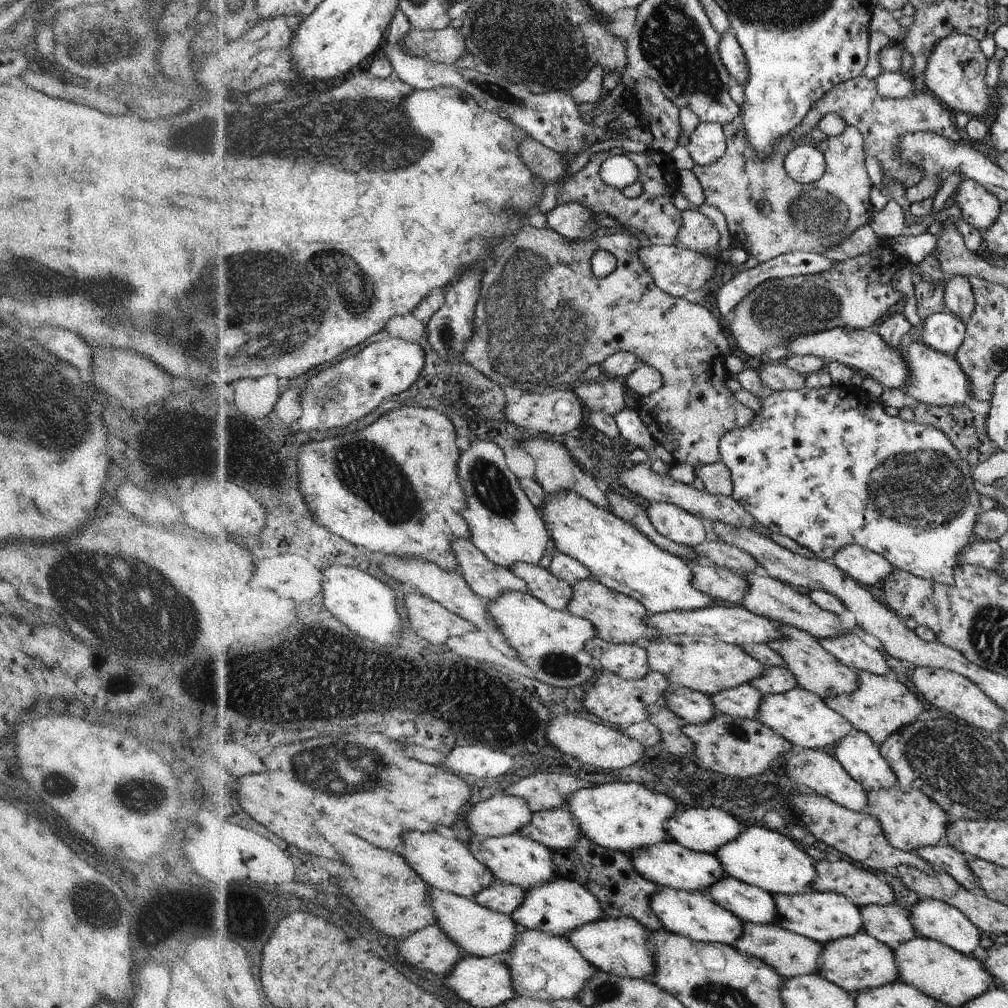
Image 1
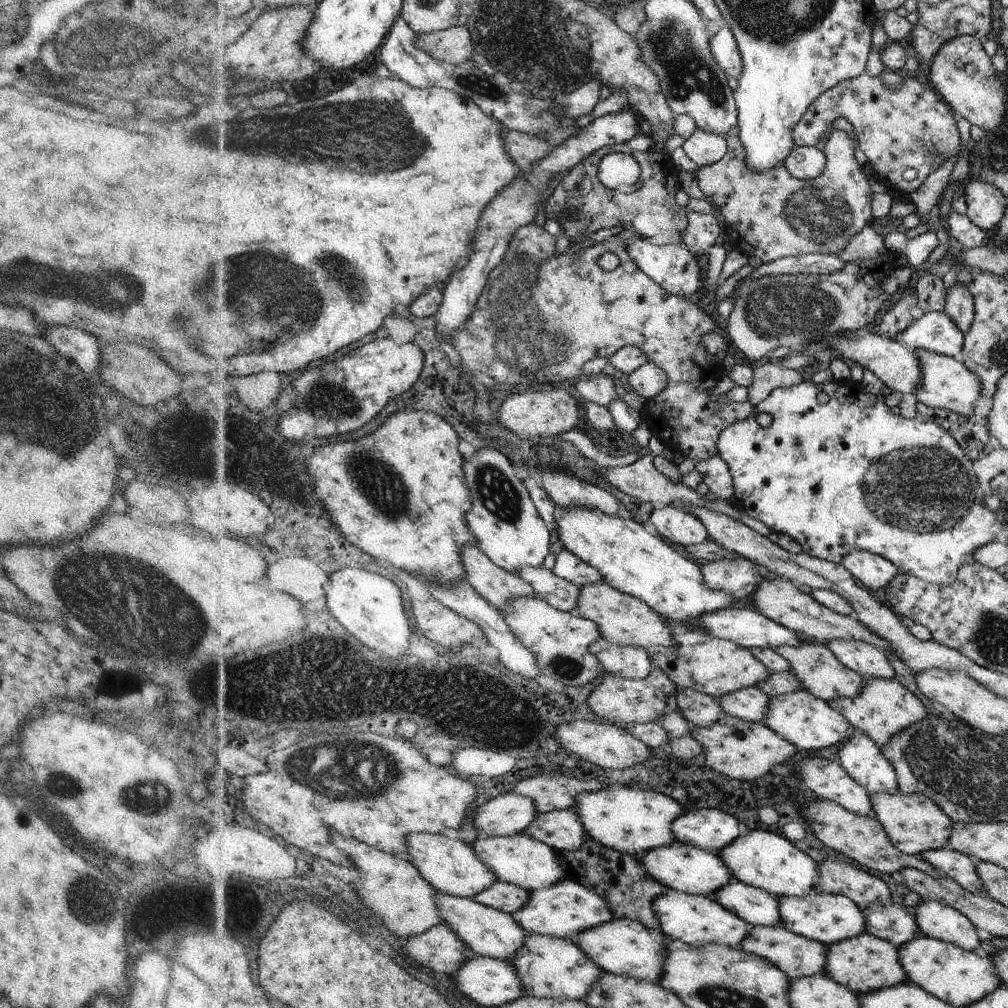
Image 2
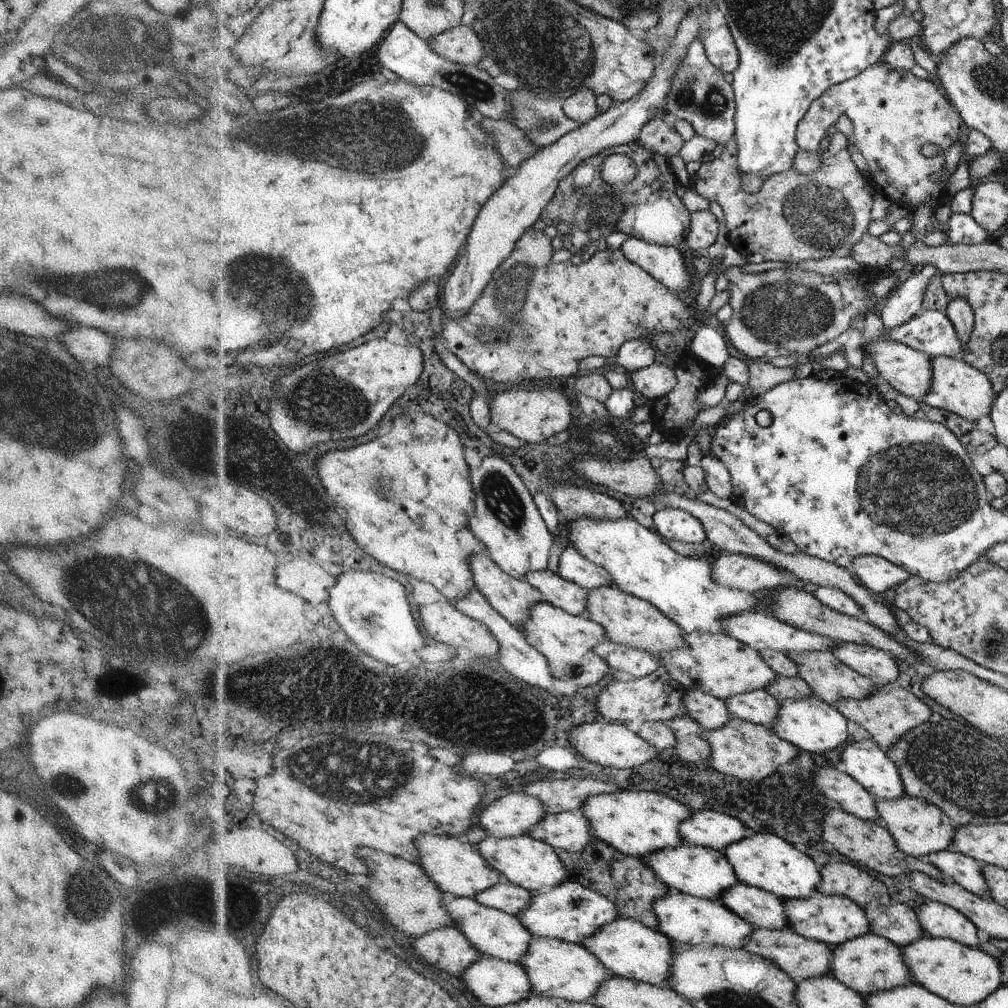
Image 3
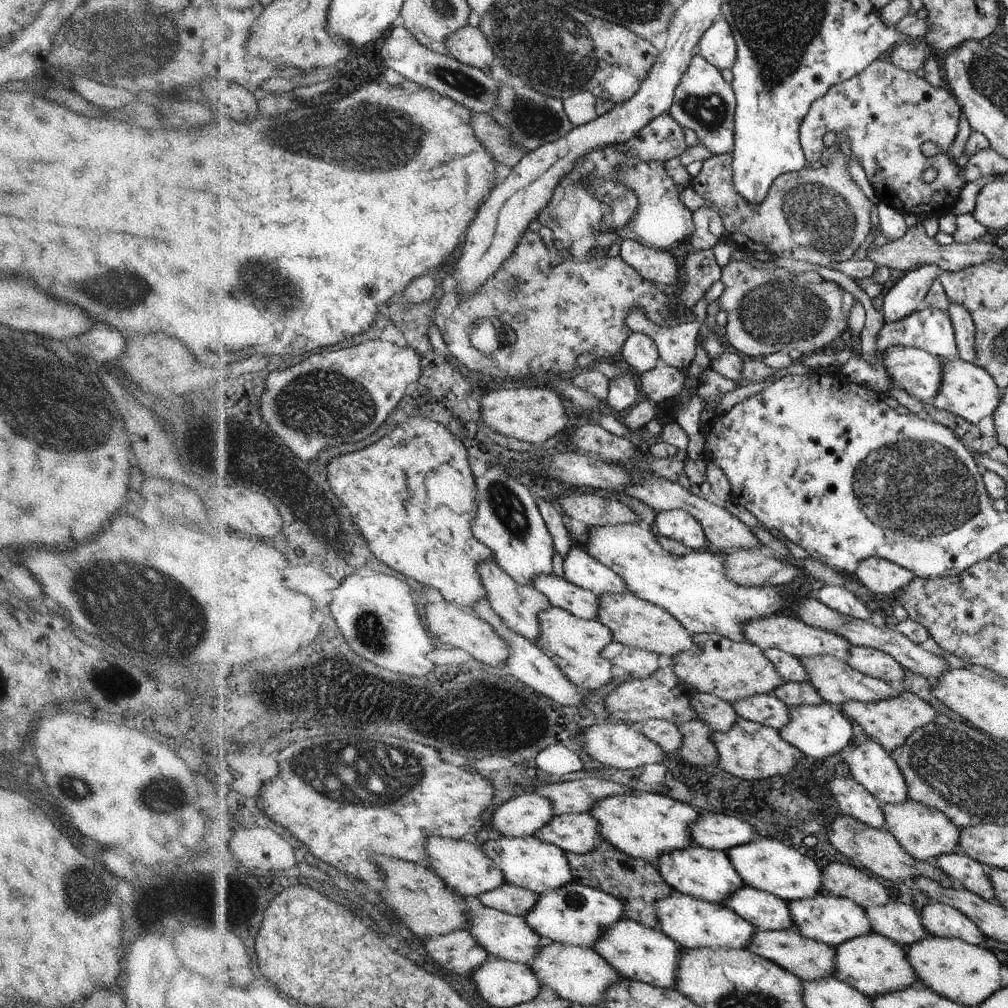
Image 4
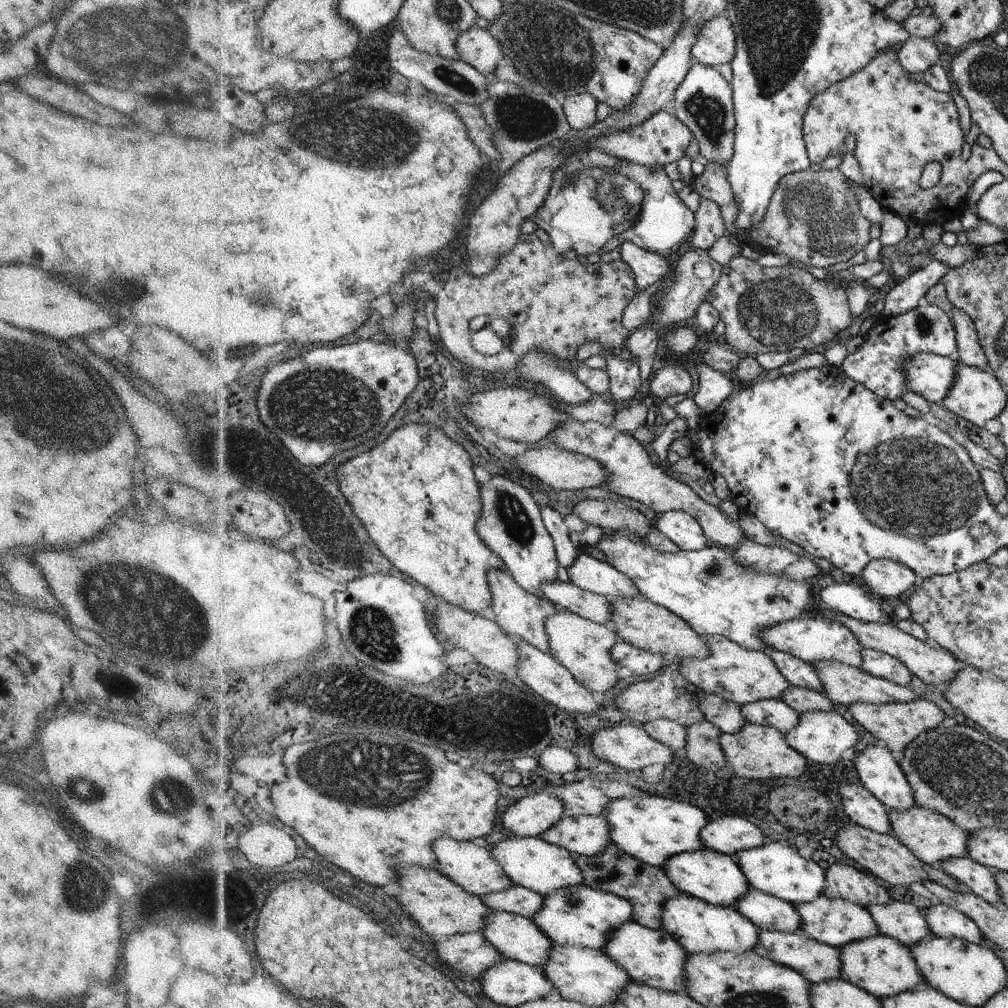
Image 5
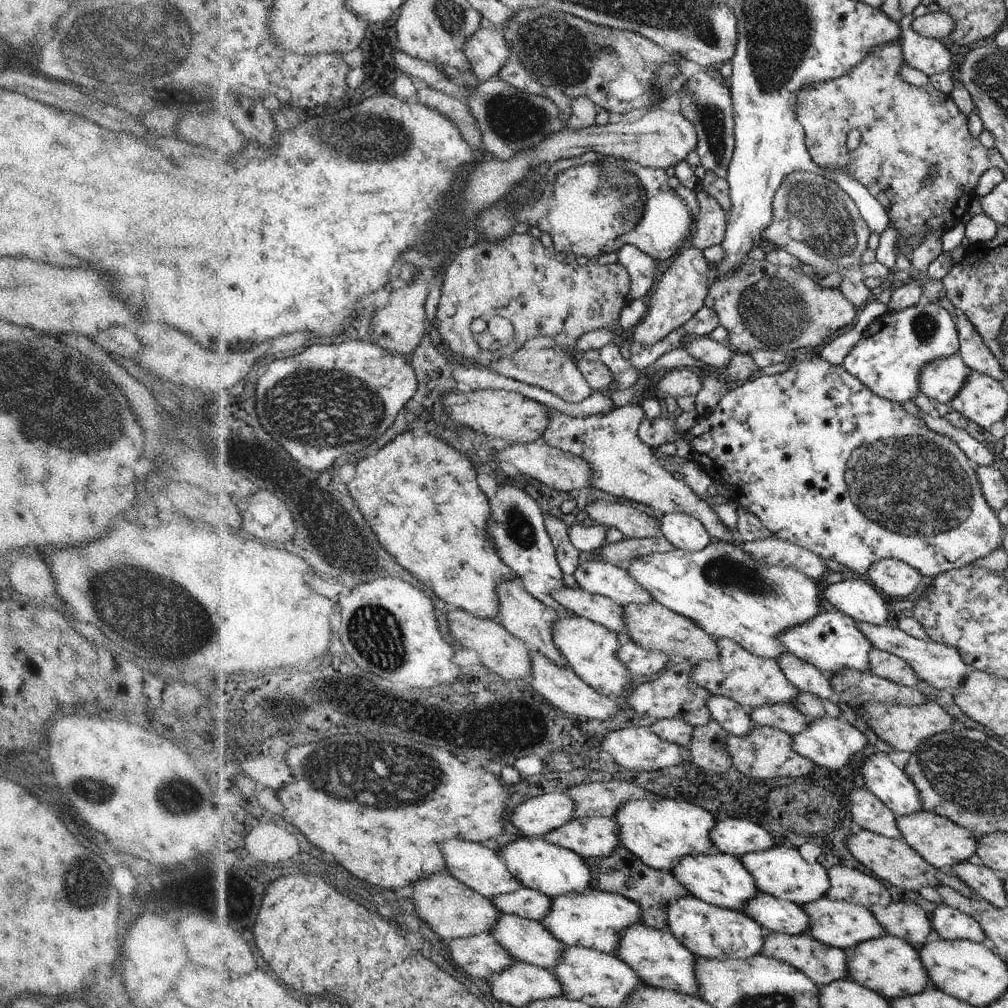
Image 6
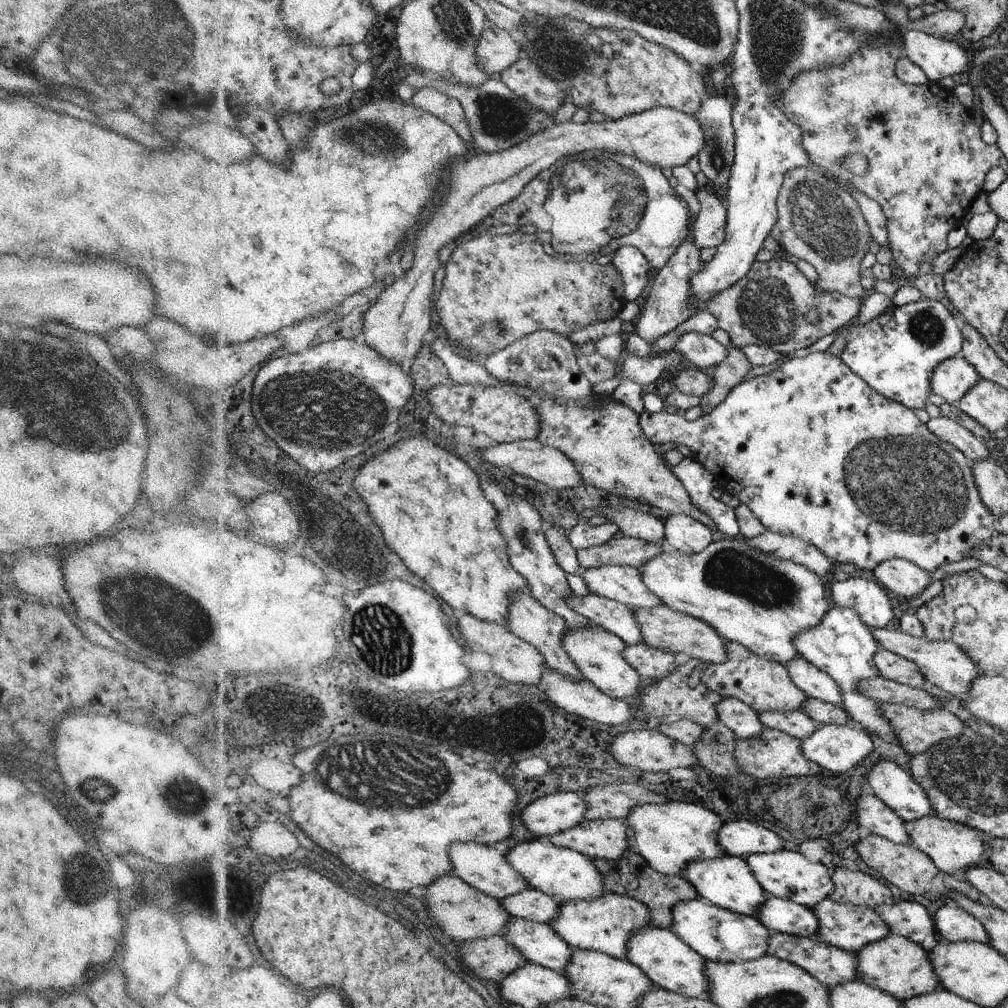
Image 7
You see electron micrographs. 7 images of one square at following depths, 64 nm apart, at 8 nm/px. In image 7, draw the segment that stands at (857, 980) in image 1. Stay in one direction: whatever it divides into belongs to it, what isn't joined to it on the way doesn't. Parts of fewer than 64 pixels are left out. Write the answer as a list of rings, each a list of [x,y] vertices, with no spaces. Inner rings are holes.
[[[891,932],[878,942],[870,942],[863,950],[859,950],[857,955],[857,978],[863,980],[864,984],[888,992],[901,1001],[922,994],[930,994],[941,985],[936,972],[934,972],[934,966],[928,958],[928,952],[920,944],[912,942],[912,939],[905,936]]]

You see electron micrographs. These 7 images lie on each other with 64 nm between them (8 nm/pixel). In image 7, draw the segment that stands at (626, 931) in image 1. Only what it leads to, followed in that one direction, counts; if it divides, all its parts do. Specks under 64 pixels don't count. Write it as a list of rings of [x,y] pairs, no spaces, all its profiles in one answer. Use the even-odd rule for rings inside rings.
[[[648,925],[632,932],[628,940],[626,959],[639,966],[656,987],[689,997],[707,998],[710,986],[704,974],[704,958],[699,952],[692,950],[692,947],[671,928],[663,929]]]

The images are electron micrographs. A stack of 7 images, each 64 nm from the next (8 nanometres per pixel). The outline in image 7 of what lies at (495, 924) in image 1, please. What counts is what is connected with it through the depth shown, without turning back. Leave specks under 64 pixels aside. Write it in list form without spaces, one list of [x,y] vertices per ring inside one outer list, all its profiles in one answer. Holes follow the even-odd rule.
[[[511,916],[502,938],[506,938],[512,946],[516,946],[516,950],[520,950],[524,954],[524,958],[530,963],[562,972],[571,962],[571,946],[568,946],[568,943],[564,942],[564,939],[560,938],[560,935],[556,934],[554,928],[548,923]]]

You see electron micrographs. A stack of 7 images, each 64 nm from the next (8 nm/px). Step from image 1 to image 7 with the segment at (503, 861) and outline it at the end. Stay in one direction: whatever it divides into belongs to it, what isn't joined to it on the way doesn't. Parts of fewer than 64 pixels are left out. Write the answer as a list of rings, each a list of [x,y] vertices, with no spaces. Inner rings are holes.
[[[537,837],[525,840],[510,848],[504,858],[508,864],[528,882],[532,889],[540,889],[544,894],[552,895],[553,899],[568,902],[568,900],[596,900],[604,890],[604,878],[595,862],[580,851],[556,846],[549,837]]]

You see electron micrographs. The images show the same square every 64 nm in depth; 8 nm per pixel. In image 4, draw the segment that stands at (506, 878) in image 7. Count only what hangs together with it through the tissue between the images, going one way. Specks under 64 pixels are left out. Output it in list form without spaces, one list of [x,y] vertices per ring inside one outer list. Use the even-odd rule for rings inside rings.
[[[433,837],[426,844],[428,850],[427,865],[460,896],[480,897],[490,890],[506,883],[503,872],[484,854],[484,849],[472,842],[450,837]]]

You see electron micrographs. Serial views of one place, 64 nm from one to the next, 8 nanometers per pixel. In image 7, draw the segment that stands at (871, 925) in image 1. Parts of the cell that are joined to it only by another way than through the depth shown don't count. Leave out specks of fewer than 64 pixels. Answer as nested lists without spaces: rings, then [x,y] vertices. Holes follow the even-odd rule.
[[[900,900],[890,906],[879,906],[875,911],[888,923],[888,928],[894,934],[912,939],[916,944],[922,944],[928,936],[934,934],[935,920],[918,902]]]

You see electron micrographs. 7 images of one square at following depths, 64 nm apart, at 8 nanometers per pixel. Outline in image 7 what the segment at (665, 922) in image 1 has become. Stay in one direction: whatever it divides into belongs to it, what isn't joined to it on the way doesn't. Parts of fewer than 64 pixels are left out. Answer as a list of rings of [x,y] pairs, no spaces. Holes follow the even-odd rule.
[[[700,897],[681,901],[675,906],[672,910],[671,929],[691,946],[692,950],[699,952],[705,961],[716,963],[751,961],[766,955],[772,933],[759,918],[736,914],[735,911],[714,906]]]

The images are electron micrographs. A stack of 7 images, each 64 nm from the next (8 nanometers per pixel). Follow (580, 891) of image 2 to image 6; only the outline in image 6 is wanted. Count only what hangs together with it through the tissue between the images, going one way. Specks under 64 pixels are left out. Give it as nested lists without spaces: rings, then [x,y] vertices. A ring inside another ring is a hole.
[[[586,888],[584,894],[562,894],[551,901],[550,912],[540,922],[566,947],[582,946],[613,954],[618,950],[624,930],[642,918],[640,906],[632,899],[598,889]]]

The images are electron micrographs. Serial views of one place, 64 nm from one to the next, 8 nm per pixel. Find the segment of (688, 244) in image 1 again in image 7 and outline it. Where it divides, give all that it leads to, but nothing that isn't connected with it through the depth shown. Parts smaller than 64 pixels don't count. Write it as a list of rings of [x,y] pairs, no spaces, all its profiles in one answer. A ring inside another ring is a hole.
[[[711,190],[696,191],[700,212],[692,217],[690,230],[694,243],[703,248],[717,248],[726,238],[727,207]]]

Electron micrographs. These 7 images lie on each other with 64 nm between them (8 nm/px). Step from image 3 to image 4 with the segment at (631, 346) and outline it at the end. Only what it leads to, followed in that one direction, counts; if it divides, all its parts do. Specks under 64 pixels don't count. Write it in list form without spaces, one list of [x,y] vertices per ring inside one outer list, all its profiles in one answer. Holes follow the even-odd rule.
[[[631,333],[617,359],[624,367],[632,369],[637,375],[649,372],[656,366],[659,349],[653,338],[640,333]]]

